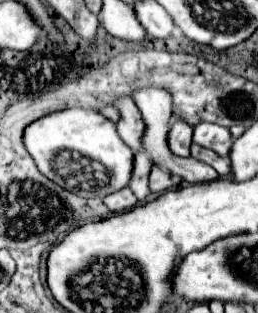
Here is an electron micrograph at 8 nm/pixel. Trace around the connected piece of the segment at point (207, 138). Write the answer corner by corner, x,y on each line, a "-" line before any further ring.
199,123
193,129
193,143
207,147
207,149
219,153
221,157
229,157
233,137
227,127
213,125
213,123

